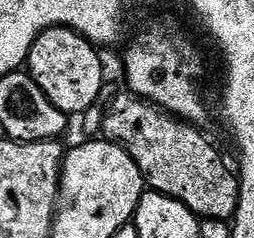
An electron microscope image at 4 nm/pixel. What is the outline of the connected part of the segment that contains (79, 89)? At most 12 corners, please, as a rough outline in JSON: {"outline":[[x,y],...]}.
{"outline":[[56,25],[27,72],[67,115],[101,97],[98,46]]}

